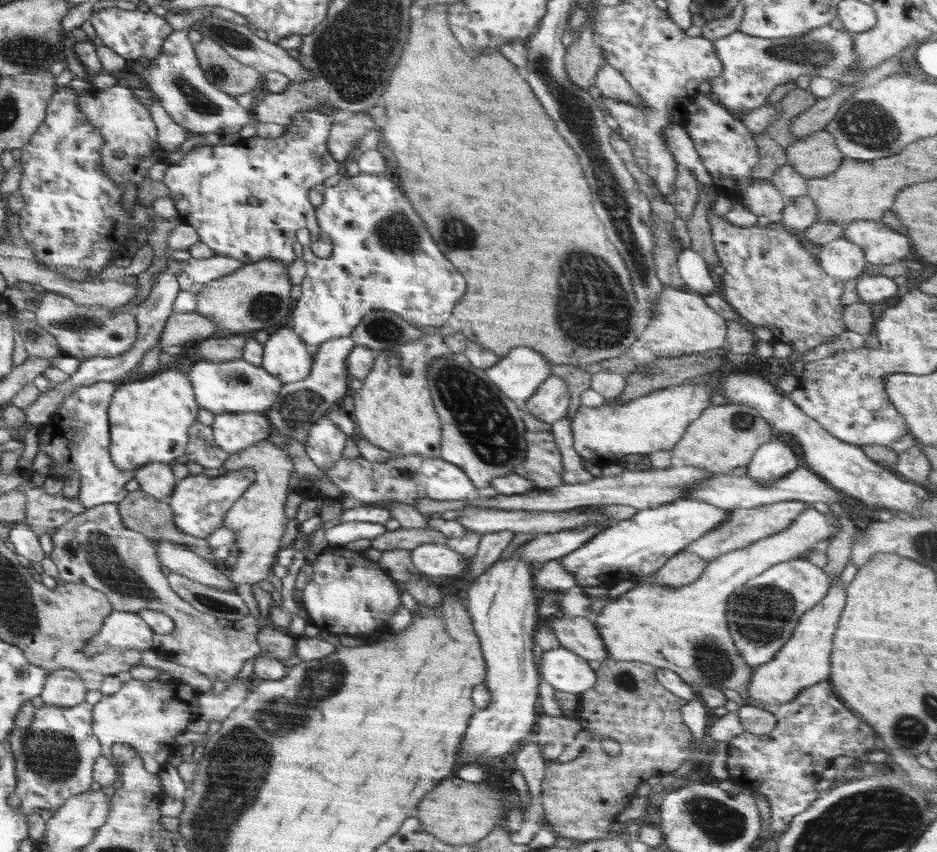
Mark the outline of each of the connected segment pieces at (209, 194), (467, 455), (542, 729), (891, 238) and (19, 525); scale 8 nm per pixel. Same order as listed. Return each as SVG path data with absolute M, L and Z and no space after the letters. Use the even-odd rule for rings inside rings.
M306 109L293 114L289 123L286 132L277 138L250 137L219 146L200 144L186 153L180 163L169 164L166 169L162 182L170 190L179 219L182 223L195 227L199 241L204 242L216 254L231 256L245 264L266 257L290 264L296 258L292 246L297 241L297 232L308 229L311 234L311 251L318 258L328 258L331 255L333 244L318 226L315 208L308 201L308 192L339 171L339 162L332 158L327 147L333 118L318 109ZM250 198L258 198L258 205L250 205Z
M465 350L434 360L426 380L442 422L440 458L462 468L477 489L486 488L492 479L514 474L526 460L524 435L527 429L520 405L503 396L484 369L474 368L468 362Z
M549 715L538 716L535 729L531 738L541 746L563 742L568 745L575 740L576 734L583 730L575 719L566 719L564 716L552 717Z
M855 220L844 227L842 237L857 244L864 251L866 265L894 264L906 260L910 242L881 221Z
M24 520L15 522L9 531L8 543L26 562L41 562L46 556L40 547L39 536Z

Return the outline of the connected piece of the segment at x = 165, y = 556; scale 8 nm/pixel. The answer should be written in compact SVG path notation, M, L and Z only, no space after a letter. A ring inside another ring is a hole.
M157 541L155 549L159 563L161 566L167 566L170 572L187 576L207 587L213 586L225 591L236 590L236 586L228 577L227 570L194 554L184 545Z

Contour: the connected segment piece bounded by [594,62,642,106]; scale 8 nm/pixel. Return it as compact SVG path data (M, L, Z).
M607 62L598 71L594 86L603 96L627 102L632 106L641 106L641 98L633 91L629 82Z

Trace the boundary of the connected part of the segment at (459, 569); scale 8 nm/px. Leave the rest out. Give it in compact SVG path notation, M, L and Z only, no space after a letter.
M443 543L421 544L411 550L411 559L422 575L428 575L435 580L462 576L469 568L468 559Z

